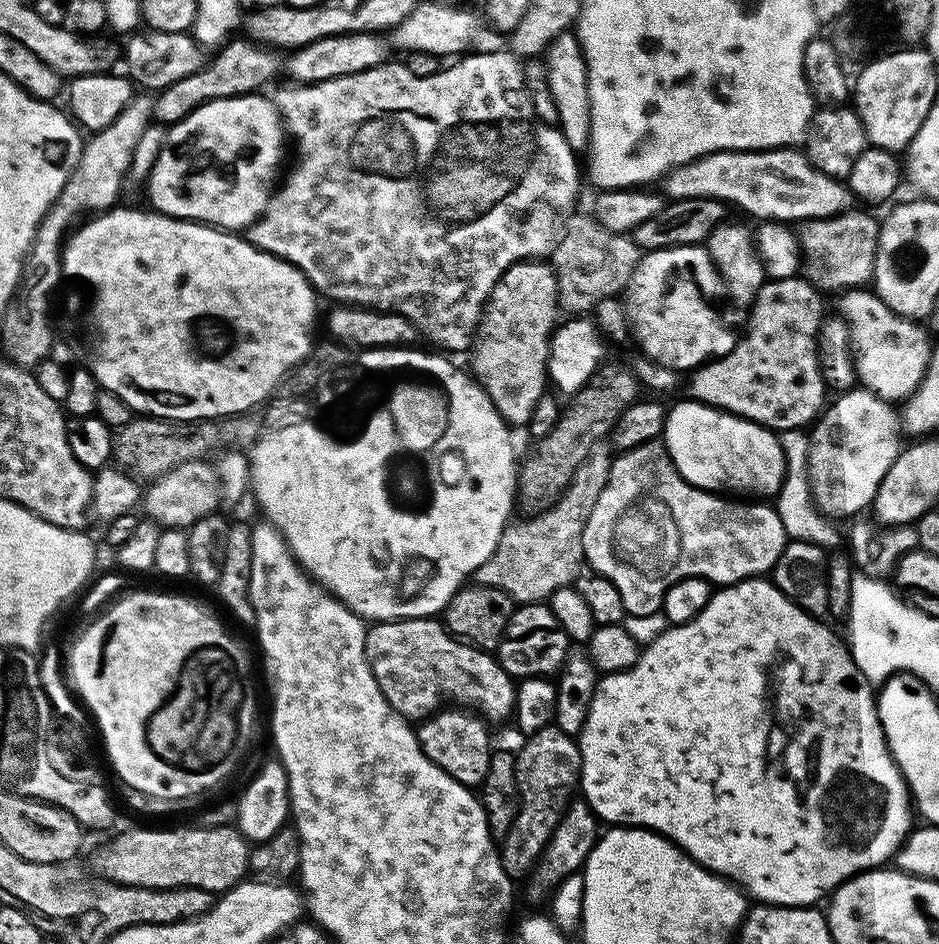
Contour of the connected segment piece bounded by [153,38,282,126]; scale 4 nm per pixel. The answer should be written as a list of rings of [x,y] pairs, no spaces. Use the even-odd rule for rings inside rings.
[[[247,38],[229,39],[217,51],[217,56],[211,57],[210,62],[205,63],[204,67],[197,70],[194,74],[190,74],[190,78],[182,78],[182,82],[174,82],[168,88],[159,89],[158,95],[153,101],[153,117],[165,126],[177,124],[179,120],[185,120],[193,110],[202,107],[210,100],[225,100],[226,98],[234,98],[235,96],[251,96],[263,84],[268,84],[276,76],[276,71],[281,71],[282,56],[279,51],[273,50],[263,44],[256,43],[255,40]]]

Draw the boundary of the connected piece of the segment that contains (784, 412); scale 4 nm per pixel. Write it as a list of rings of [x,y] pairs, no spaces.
[[[803,278],[768,280],[764,283],[750,309],[752,325],[748,333],[737,339],[732,351],[691,373],[691,399],[719,408],[721,412],[731,412],[743,420],[753,420],[755,424],[770,428],[777,434],[792,432],[795,428],[807,429],[819,417],[826,404],[824,375],[820,369],[820,359],[816,357],[816,336],[820,332],[820,321],[826,315],[820,299],[821,293]]]

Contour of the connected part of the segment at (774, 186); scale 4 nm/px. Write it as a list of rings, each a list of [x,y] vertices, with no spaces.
[[[789,146],[787,148],[766,148],[759,152],[711,152],[705,156],[700,156],[697,160],[692,160],[688,164],[679,164],[671,172],[663,177],[662,185],[664,184],[663,195],[669,201],[675,202],[677,200],[721,200],[726,206],[737,204],[744,212],[749,212],[752,216],[757,216],[757,221],[760,222],[803,222],[805,220],[821,220],[827,216],[837,216],[839,212],[847,212],[853,207],[854,197],[847,187],[839,179],[822,174],[813,164],[808,161],[807,156],[803,151],[797,150],[795,147]]]

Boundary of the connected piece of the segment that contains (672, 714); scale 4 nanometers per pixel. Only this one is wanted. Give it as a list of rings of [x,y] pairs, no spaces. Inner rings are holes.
[[[749,578],[740,580],[737,584],[730,584],[713,591],[712,597],[708,599],[708,605],[692,620],[669,627],[667,629],[669,632],[662,633],[649,648],[645,647],[641,651],[640,659],[637,660],[633,668],[627,668],[624,672],[601,675],[594,698],[590,702],[590,710],[584,728],[578,737],[580,746],[578,788],[581,793],[584,791],[582,796],[588,807],[596,813],[603,823],[605,820],[605,825],[639,826],[647,828],[649,832],[659,832],[664,839],[675,841],[685,856],[689,856],[690,859],[695,860],[697,864],[702,865],[708,871],[723,876],[725,880],[735,881],[753,901],[762,904],[781,904],[791,908],[812,906],[820,902],[816,900],[822,899],[824,895],[825,899],[829,893],[839,888],[845,880],[851,880],[852,877],[860,875],[861,872],[887,865],[895,857],[897,848],[907,840],[909,832],[913,831],[912,816],[914,817],[914,812],[910,807],[910,797],[904,778],[900,775],[900,771],[896,769],[896,764],[892,761],[892,755],[888,752],[888,745],[884,743],[884,734],[880,731],[880,719],[876,717],[876,696],[874,695],[873,685],[869,684],[867,678],[858,670],[856,663],[852,661],[852,653],[847,643],[841,637],[839,640],[826,625],[820,623],[824,622],[821,622],[817,617],[809,616],[803,608],[792,603],[788,597],[780,593],[771,579]]]

